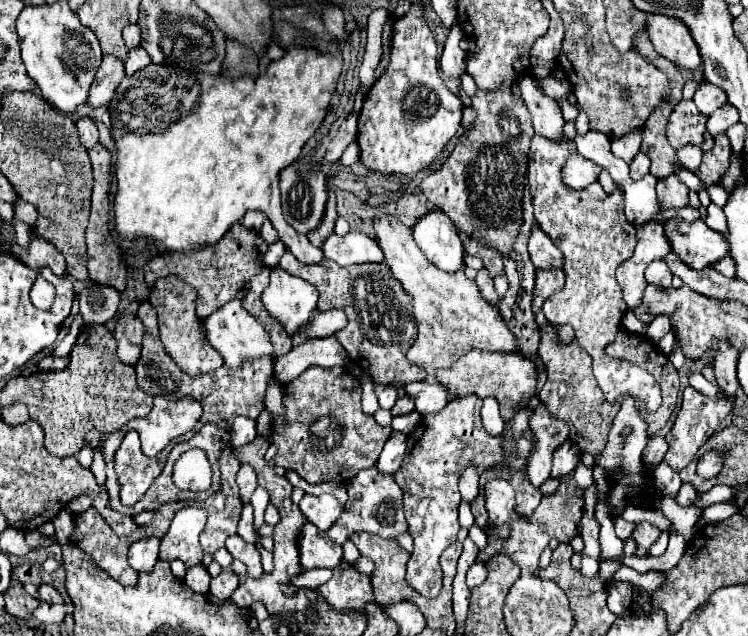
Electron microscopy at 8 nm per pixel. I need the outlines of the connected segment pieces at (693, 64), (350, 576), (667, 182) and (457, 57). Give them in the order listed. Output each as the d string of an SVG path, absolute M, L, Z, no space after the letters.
M648 14L648 34L654 50L674 62L678 68L694 70L700 66L698 46L690 36L690 30L674 18Z
M336 566L332 578L318 588L318 594L332 608L336 608L338 612L344 612L344 614L346 612L366 612L368 602L374 602L374 594L372 594L372 588L370 588L370 578L364 576L364 574L358 574L354 568L340 568L340 566Z
M670 177L658 180L656 194L662 202L662 208L683 208L689 206L689 189L679 179L671 180Z
M456 24L450 28L450 34L444 42L444 52L440 58L440 68L450 78L460 78L466 72L466 52L460 50L458 42L462 40L462 28Z

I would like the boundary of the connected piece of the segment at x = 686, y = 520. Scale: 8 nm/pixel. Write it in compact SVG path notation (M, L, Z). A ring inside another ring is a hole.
M662 496L660 500L662 504L662 514L672 522L674 530L680 532L686 540L690 540L694 536L694 524L698 522L700 514L702 514L702 508L698 508L696 504L692 506L678 506L676 502L676 496Z

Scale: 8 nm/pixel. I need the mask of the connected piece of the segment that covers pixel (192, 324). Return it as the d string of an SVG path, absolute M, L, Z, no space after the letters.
M174 274L158 278L148 300L158 312L160 340L164 344L164 350L170 354L170 358L176 364L180 364L182 372L186 372L190 376L200 376L200 374L210 374L210 372L218 370L224 364L222 356L218 356L218 352L210 344L206 344L202 322L194 314L196 292L190 284L186 284L182 278L174 276Z

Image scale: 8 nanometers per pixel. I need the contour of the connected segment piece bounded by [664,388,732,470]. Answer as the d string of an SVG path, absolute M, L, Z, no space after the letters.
M686 388L682 392L682 406L678 410L676 422L674 422L672 430L666 434L666 442L670 444L670 448L664 456L664 460L670 464L670 468L674 468L674 470L686 468L692 462L692 458L696 456L698 448L716 432L718 424L730 414L730 410L732 410L732 396L724 394L724 398L712 400L694 388Z

